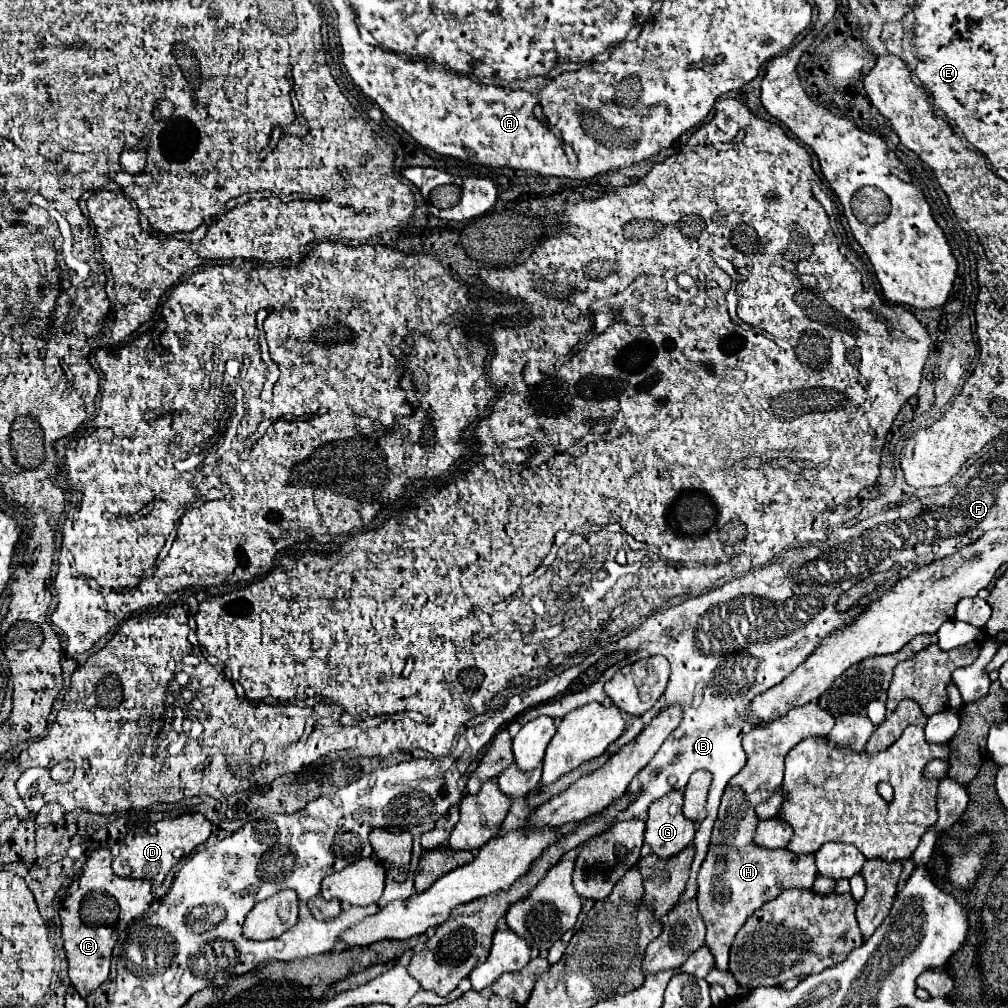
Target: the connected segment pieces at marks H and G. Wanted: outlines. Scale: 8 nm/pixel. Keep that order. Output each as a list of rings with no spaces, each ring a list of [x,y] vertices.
[[[811,702],[799,708],[791,708],[785,716],[771,722],[771,726],[765,724],[763,728],[753,728],[743,738],[747,764],[737,776],[729,780],[723,792],[719,816],[715,820],[709,842],[709,852],[697,874],[697,906],[707,926],[705,944],[715,956],[717,968],[727,968],[731,942],[755,910],[759,910],[765,902],[773,900],[785,890],[811,890],[811,884],[817,876],[813,854],[795,854],[787,848],[769,850],[755,844],[753,838],[759,824],[755,808],[781,788],[785,756],[789,754],[789,750],[805,738],[827,736],[833,724],[833,716]]]
[[[673,790],[649,806],[645,844],[657,858],[671,858],[687,848],[695,836],[695,824],[681,812],[683,794]]]

